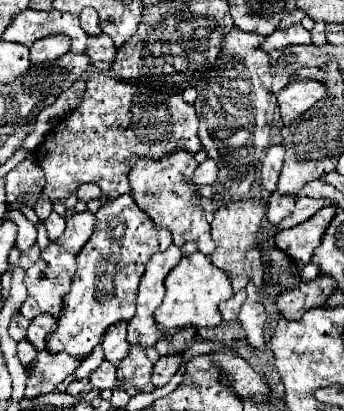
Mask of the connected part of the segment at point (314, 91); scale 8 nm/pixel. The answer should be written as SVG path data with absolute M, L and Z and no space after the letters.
M290 79L288 85L278 93L278 107L282 115L282 123L288 125L304 111L308 111L316 101L324 97L326 87L314 79Z

